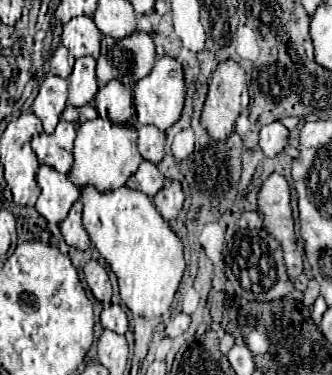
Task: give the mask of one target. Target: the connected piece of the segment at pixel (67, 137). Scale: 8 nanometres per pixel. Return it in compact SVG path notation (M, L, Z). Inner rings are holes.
M60 120L52 134L38 134L32 138L32 150L36 152L40 164L48 164L58 172L68 174L74 164L72 146L76 138L76 126L72 122Z

